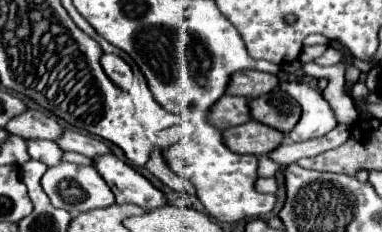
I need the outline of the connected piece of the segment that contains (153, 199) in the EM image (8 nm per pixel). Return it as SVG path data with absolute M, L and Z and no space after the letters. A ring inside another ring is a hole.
M111 152L103 154L101 158L93 158L93 166L113 190L117 204L137 204L147 210L165 204L163 194L145 176L141 176L129 164L121 162Z

